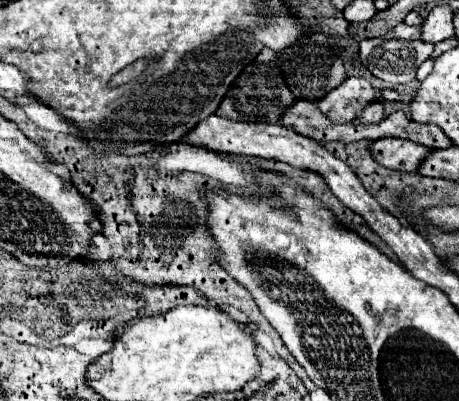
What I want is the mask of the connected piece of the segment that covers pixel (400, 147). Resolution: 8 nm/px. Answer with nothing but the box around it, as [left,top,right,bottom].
[370,138,436,172]

